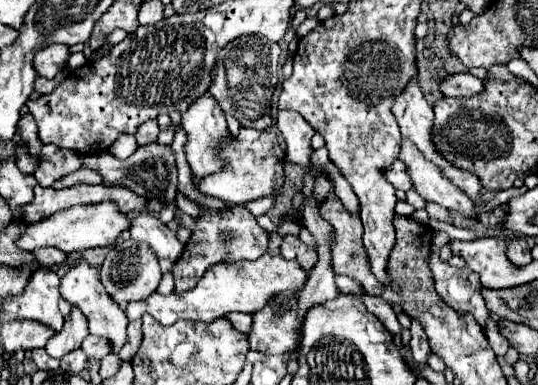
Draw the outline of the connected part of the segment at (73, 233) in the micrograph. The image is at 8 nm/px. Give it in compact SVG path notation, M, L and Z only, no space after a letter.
M102 202L102 204L94 204L94 206L74 206L70 210L62 210L62 212L48 216L44 222L28 224L24 228L22 236L16 240L16 246L22 250L28 250L28 252L32 252L36 248L52 246L52 248L58 248L58 250L70 254L74 250L110 246L112 242L116 242L116 238L124 230L128 230L128 226L130 226L130 222L128 222L126 214L122 214L112 202Z

